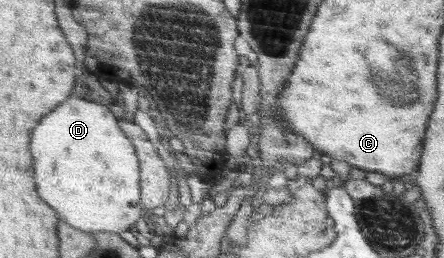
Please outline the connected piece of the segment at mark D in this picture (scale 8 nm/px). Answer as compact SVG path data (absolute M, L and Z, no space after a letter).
M73 96L67 104L61 104L43 124L35 130L33 148L39 176L39 192L55 210L61 212L63 220L85 232L127 232L148 214L142 203L142 164L134 140L123 132L120 119L107 105L98 101Z

